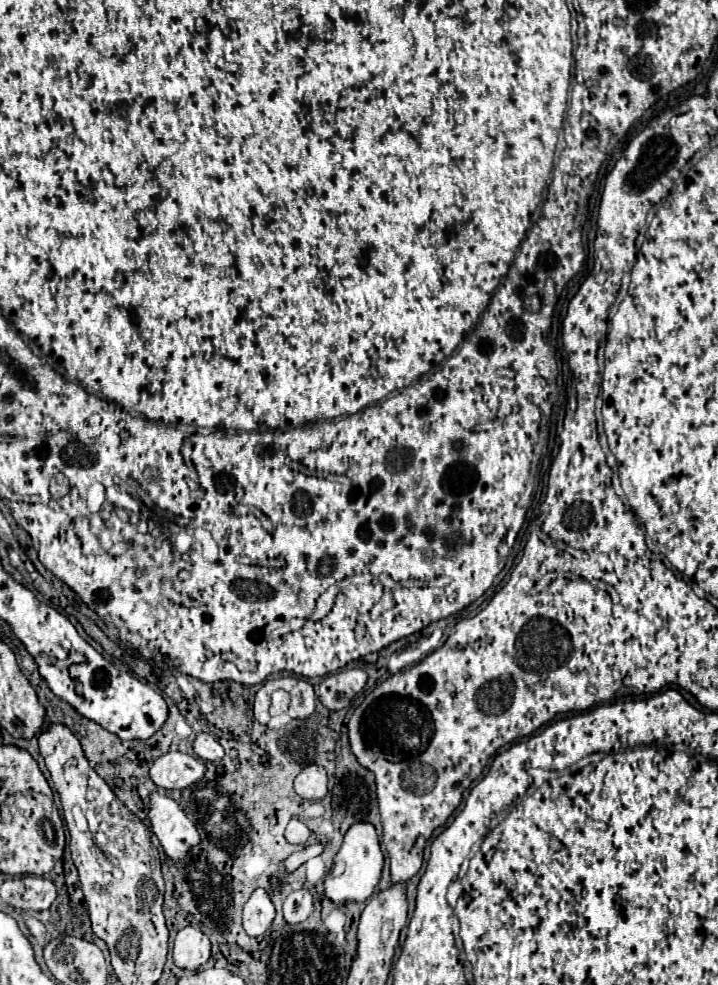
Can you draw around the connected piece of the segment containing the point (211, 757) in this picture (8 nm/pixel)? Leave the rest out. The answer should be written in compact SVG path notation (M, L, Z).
M198 734L194 740L194 752L198 758L208 760L208 762L216 762L222 760L224 756L224 748L220 746L220 742L210 736L210 734Z

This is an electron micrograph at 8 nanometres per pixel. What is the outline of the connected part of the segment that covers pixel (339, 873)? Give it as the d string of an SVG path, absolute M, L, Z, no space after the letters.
M366 822L350 826L350 830L344 836L344 844L338 850L334 864L324 880L324 896L328 900L332 900L334 904L368 900L380 882L382 864L384 864L384 856L380 852L380 844L378 844L378 836L376 836L374 826L366 824Z

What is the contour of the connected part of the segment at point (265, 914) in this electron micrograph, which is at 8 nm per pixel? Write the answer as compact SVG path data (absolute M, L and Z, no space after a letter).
M256 888L244 904L244 930L248 936L264 934L274 920L274 904L264 888Z

